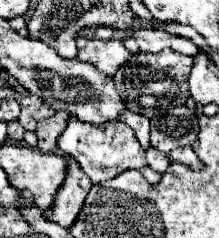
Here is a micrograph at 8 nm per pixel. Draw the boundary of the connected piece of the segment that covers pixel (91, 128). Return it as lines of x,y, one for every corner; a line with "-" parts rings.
71,117
69,119
69,125
67,129
63,131
63,135
57,139
57,145
59,149
65,153
65,155
71,155
79,165
81,169
87,173
89,179
93,179
93,183
101,183
105,179
111,179
115,175
119,175
121,171
127,171
127,169
137,169
143,173
143,177
149,181
149,183
159,183
161,175
155,173
147,161
145,161
145,151
143,147
139,145
133,129
125,123
107,123
105,129
103,127
97,127
97,125
91,125
91,123
85,123
85,121
79,121
77,117

